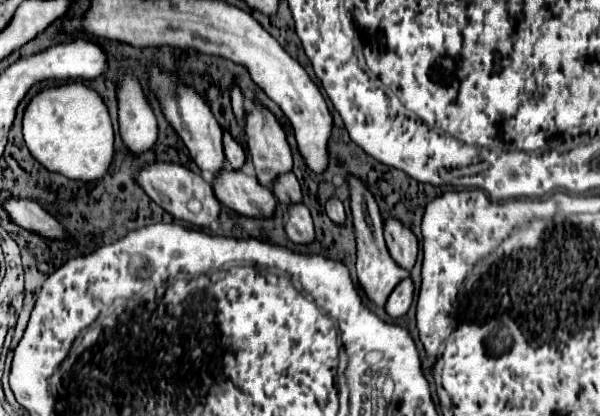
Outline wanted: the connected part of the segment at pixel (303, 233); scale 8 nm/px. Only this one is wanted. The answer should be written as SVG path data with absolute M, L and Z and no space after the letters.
M298 203L298 205L290 205L286 209L288 219L286 219L286 233L290 237L292 243L296 245L308 245L316 239L314 235L314 223L310 217L310 211Z

